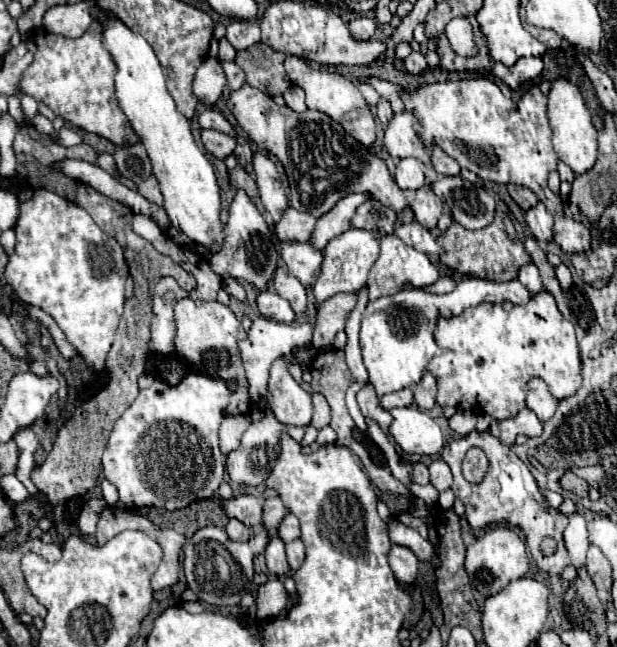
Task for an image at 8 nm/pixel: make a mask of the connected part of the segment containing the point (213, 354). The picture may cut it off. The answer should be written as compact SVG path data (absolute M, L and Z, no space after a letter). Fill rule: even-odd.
M189 297L177 301L175 305L175 349L187 361L191 361L203 375L215 379L235 381L237 389L231 395L231 405L225 409L223 415L247 415L251 413L253 405L249 405L249 385L245 377L245 369L241 365L241 355L237 343L247 337L241 321L233 315L233 311L219 303L219 301L193 301Z

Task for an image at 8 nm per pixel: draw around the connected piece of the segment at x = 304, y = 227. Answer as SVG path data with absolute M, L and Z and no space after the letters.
M287 209L283 219L275 225L275 235L281 241L309 241L317 219L311 213Z

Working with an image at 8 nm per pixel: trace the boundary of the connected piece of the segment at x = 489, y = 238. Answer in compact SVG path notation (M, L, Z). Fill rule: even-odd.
M497 215L491 225L479 231L469 231L461 227L457 221L453 221L453 225L441 237L437 237L437 243L445 249L445 255L441 257L441 261L447 267L453 267L463 275L473 275L489 281L511 281L517 277L519 267L531 263L531 257L525 253L523 243L521 241L513 243L507 239L501 215Z

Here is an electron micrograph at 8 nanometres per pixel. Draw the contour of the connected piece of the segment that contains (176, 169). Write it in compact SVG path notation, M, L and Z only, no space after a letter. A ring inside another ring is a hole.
M93 3L89 11L103 27L101 35L103 47L111 53L113 63L117 67L115 73L117 103L121 111L127 115L139 141L147 149L147 155L153 165L153 175L157 177L165 199L163 207L167 215L171 219L173 217L177 219L179 229L187 233L191 241L201 243L217 253L225 239L225 231L219 221L221 197L217 179L205 153L195 145L187 117L177 111L175 101L167 91L165 75L153 47L141 35L133 33L121 19L103 11L97 3Z

